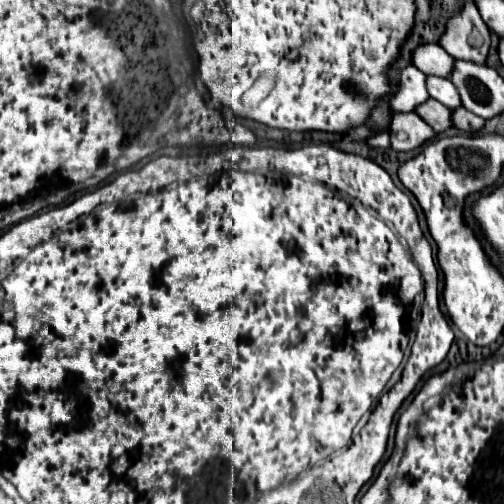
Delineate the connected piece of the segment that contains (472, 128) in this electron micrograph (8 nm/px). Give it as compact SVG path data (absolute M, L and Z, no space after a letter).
M458 108L458 112L454 110L454 126L462 132L478 132L484 128L484 120L466 108Z

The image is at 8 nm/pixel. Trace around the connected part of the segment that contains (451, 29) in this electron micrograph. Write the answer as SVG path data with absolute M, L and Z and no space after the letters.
M466 2L462 12L448 20L440 46L456 60L484 64L490 50L490 30L474 2Z

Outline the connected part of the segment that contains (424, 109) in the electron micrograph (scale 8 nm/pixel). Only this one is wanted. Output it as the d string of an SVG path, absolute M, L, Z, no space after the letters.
M430 98L428 102L420 104L416 108L416 114L420 118L426 120L426 124L430 124L434 128L434 132L442 134L446 132L448 128L452 128L452 110L448 110L446 106L442 106L438 100Z

